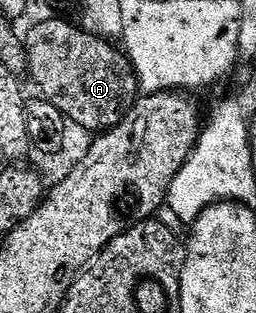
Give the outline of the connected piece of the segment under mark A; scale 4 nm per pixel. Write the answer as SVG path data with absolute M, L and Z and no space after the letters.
M56 16L32 28L30 34L23 39L28 62L27 74L28 77L33 77L34 84L41 89L38 90L40 97L59 108L66 118L75 120L90 132L104 132L120 124L137 102L137 72L124 49L118 48L101 35L82 28L78 23L77 26L62 16Z

